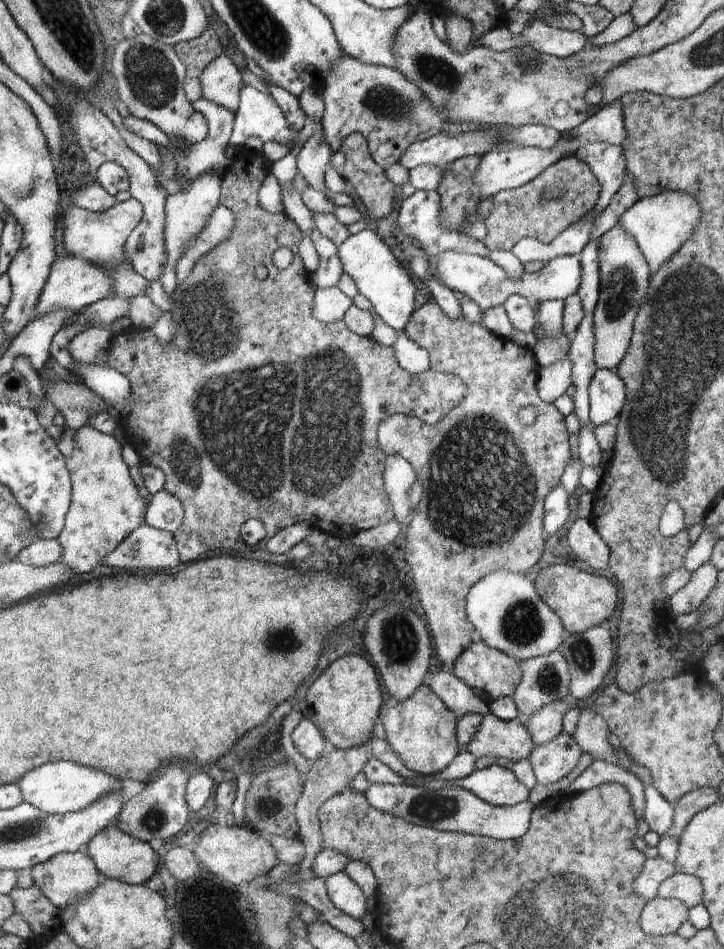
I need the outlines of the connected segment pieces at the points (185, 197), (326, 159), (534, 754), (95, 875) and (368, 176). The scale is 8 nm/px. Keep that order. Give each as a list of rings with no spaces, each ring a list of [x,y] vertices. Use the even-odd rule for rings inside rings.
[[[212,171],[195,178],[183,191],[166,197],[165,211],[165,245],[167,259],[164,265],[162,278],[159,280],[172,296],[180,280],[176,274],[176,263],[185,255],[185,252],[196,242],[202,229],[208,224],[212,211],[219,205],[221,193],[221,178]]]
[[[318,122],[317,130],[303,144],[296,158],[298,172],[313,189],[320,191],[328,200],[332,192],[325,185],[324,175],[333,154],[324,138],[323,126]]]
[[[562,732],[554,740],[534,747],[528,760],[537,781],[544,786],[550,786],[566,778],[578,766],[582,754],[575,738]]]
[[[84,849],[75,853],[60,853],[45,863],[33,866],[31,877],[38,888],[42,890],[44,896],[62,911],[68,908],[68,905],[72,905],[80,901],[82,897],[86,897],[90,891],[105,882],[105,877],[99,872],[94,861]]]
[[[352,133],[343,140],[343,145],[339,152],[345,156],[345,165],[340,173],[344,179],[354,186],[360,202],[366,208],[364,212],[370,218],[370,222],[377,222],[386,218],[392,212],[394,183],[386,177],[385,170],[372,160],[366,139],[360,133]]]

